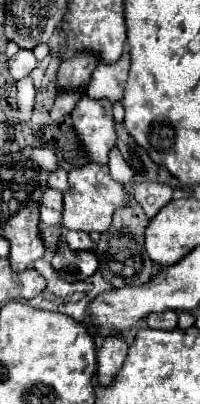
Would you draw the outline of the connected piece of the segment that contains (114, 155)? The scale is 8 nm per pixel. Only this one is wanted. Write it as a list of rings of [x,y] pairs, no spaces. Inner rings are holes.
[[[112,148],[110,152],[110,160],[108,160],[108,168],[110,168],[110,176],[122,184],[130,184],[134,178],[132,168],[126,164],[124,156],[120,154],[118,148]]]

